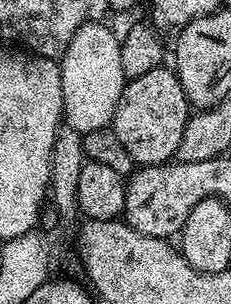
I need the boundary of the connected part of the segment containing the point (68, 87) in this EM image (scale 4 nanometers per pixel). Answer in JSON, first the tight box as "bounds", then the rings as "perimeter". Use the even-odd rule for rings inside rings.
{"bounds":[60,21,127,135],"perimeter":[[[90,21],[82,25],[72,43],[60,58],[62,90],[64,91],[64,121],[69,128],[83,135],[107,128],[114,120],[114,112],[120,103],[127,78],[120,64],[122,43],[113,35],[109,24]]]}

